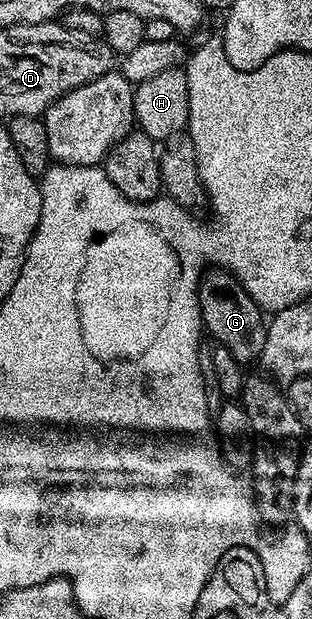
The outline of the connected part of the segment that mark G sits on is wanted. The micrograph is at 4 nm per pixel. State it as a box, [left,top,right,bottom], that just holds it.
[198,267,268,363]

